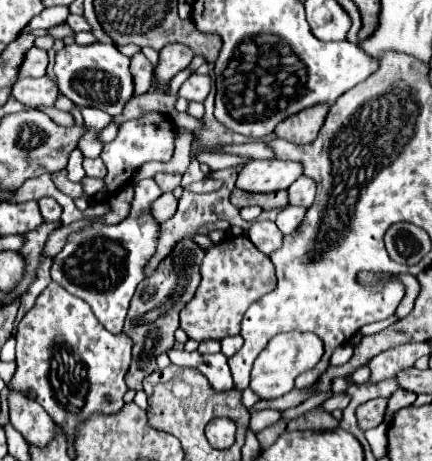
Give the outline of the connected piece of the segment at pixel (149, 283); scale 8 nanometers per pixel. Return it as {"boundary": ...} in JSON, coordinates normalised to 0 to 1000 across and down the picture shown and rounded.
{"boundary":[[[428,518],[419,531],[400,540],[400,549],[368,575],[359,597],[340,601],[313,631],[303,649],[303,666],[289,692],[285,722],[308,735],[308,779],[299,792],[299,805],[289,813],[289,831],[299,844],[326,848],[331,822],[363,800],[359,774],[373,766],[387,766],[405,731],[400,722],[414,709],[414,675],[447,649],[456,623],[461,623],[461,575],[470,562],[475,544],[461,540],[442,518]]]}

